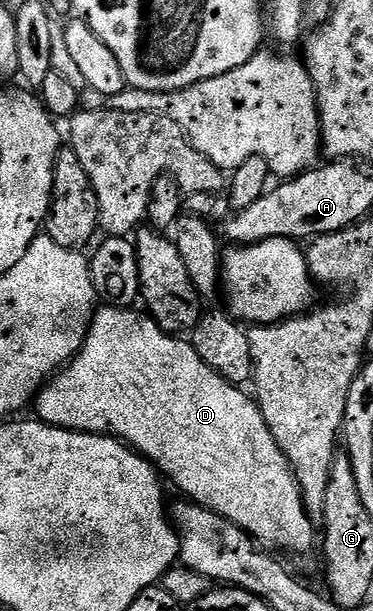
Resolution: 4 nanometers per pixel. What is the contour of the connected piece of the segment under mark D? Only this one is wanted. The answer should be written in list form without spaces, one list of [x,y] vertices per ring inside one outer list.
[[[101,307],[94,312],[93,323],[89,327],[89,334],[85,337],[81,350],[37,394],[35,398],[35,406],[37,405],[36,416],[44,421],[46,425],[56,425],[58,429],[75,429],[78,433],[112,434],[112,436],[124,441],[126,445],[136,449],[148,461],[153,462],[168,480],[170,477],[186,493],[184,496],[190,502],[201,505],[204,509],[215,511],[223,519],[227,519],[237,526],[238,529],[242,529],[244,533],[249,534],[254,541],[262,546],[268,547],[273,551],[286,549],[289,553],[307,552],[313,545],[313,525],[309,522],[311,517],[305,508],[305,498],[301,496],[301,489],[297,485],[289,460],[285,458],[283,451],[279,451],[279,447],[263,419],[261,409],[258,407],[256,400],[250,394],[248,397],[244,393],[246,391],[244,388],[234,385],[232,381],[223,379],[214,369],[207,367],[207,363],[203,363],[203,359],[188,340],[165,332],[152,317],[144,312],[141,312],[142,314],[136,313],[135,310],[136,308],[133,307]]]

